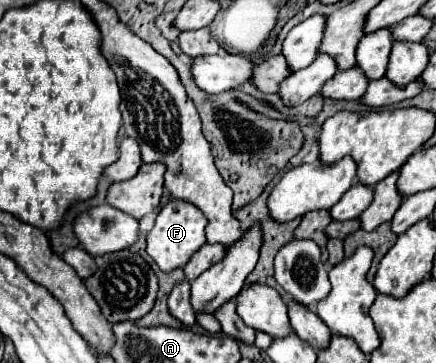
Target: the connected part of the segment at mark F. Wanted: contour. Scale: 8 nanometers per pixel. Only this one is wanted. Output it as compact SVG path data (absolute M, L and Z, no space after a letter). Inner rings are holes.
M169 200L157 214L155 226L147 234L147 254L157 262L157 266L165 272L185 266L187 260L193 256L195 250L199 250L207 238L205 238L205 216L187 200Z

